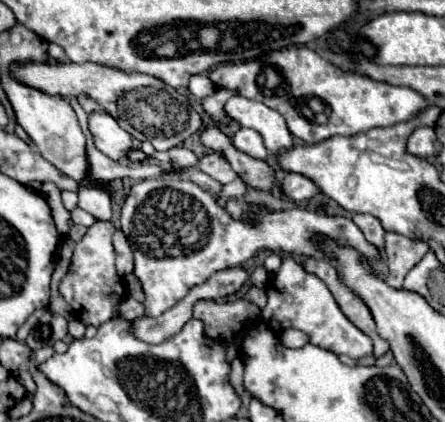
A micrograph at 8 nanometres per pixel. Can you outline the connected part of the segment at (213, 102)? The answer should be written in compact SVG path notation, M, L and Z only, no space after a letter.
M218 89L214 95L210 95L208 99L202 99L202 107L204 111L218 123L224 123L226 121L226 115L224 115L224 99L230 99L232 95L236 95L234 89Z

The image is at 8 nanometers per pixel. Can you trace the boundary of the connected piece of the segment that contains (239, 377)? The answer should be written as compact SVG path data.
M240 357L235 358L231 363L231 371L228 376L230 384L234 387L238 396L242 396L245 391L243 387L243 374L244 374L244 363Z

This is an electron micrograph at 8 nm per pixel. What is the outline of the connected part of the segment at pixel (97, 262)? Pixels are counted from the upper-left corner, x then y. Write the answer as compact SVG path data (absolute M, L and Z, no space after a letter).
M100 221L88 227L86 235L76 243L70 267L60 281L60 295L78 311L84 325L100 327L102 323L114 319L118 315L120 303L126 299L126 289L122 277L116 273L114 265L114 247L112 247L112 231L114 225L110 221Z

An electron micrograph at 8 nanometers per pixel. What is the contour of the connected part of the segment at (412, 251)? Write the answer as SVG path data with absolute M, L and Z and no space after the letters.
M386 233L386 255L388 255L388 285L402 287L406 273L428 253L428 243L422 239L410 239L398 233Z

